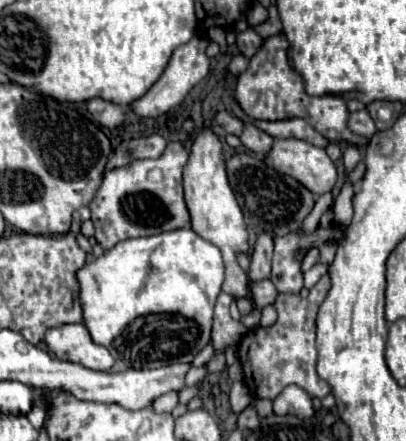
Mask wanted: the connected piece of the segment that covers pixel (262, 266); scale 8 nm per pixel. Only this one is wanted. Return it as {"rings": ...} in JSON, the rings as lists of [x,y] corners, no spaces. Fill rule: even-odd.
{"rings":[[[266,232],[258,234],[256,244],[254,244],[254,252],[250,256],[250,278],[252,280],[264,280],[270,276],[272,252],[274,252],[272,236]]]}

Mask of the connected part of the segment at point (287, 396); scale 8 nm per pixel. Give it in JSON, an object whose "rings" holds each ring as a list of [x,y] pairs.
{"rings":[[[286,386],[284,392],[274,400],[274,412],[292,414],[306,420],[314,414],[312,398],[308,396],[306,390],[300,390],[300,386]]]}

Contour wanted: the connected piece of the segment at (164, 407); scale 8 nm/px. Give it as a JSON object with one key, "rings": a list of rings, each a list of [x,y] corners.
{"rings":[[[178,392],[176,394],[164,394],[160,398],[156,398],[154,402],[154,410],[156,412],[172,412],[172,408],[178,406]]]}

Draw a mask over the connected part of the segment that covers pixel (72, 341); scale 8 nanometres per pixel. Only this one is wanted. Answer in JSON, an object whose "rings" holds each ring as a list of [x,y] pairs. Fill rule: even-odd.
{"rings":[[[84,324],[52,328],[44,336],[44,344],[56,358],[88,366],[90,370],[102,372],[114,366],[114,358],[110,356],[110,352],[104,346],[98,346],[90,340]]]}

